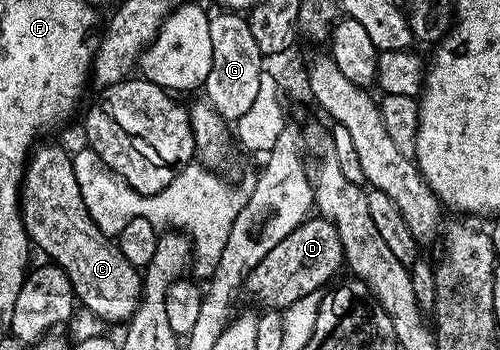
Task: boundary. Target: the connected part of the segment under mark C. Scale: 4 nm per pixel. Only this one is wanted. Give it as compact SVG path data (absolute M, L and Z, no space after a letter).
M47 140L34 147L30 159L26 163L25 178L21 189L21 219L29 236L30 243L47 256L54 265L60 267L72 284L76 301L101 319L102 323L128 323L141 302L142 284L144 282L140 269L125 256L116 241L105 235L87 212L79 189L79 182L75 177L72 155L63 147Z

